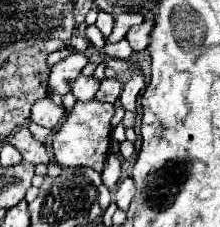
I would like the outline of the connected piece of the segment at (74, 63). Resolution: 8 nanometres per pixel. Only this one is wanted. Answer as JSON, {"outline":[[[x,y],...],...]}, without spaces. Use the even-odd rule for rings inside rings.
{"outline":[[[73,52],[69,58],[57,62],[53,68],[51,68],[51,76],[49,76],[49,84],[47,84],[47,90],[49,94],[57,92],[61,96],[65,96],[69,90],[71,90],[71,80],[75,80],[83,66],[87,66],[87,56],[81,54],[81,52]]]}

